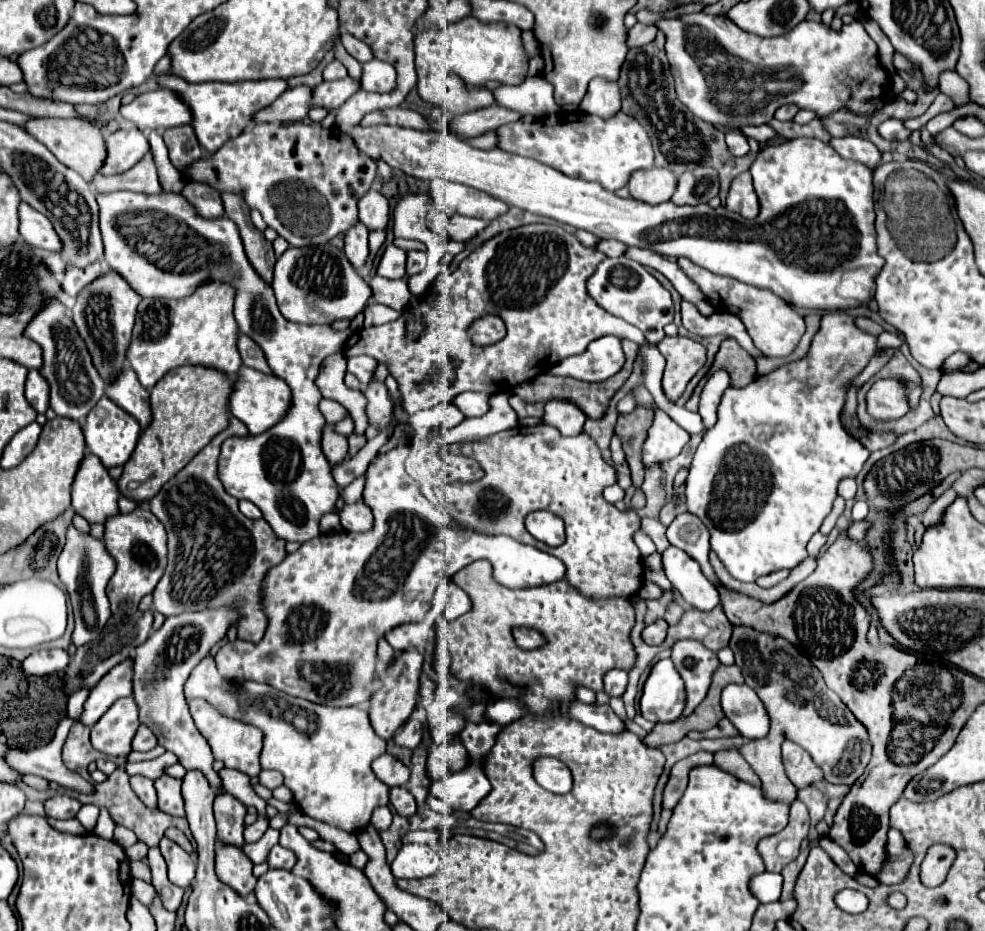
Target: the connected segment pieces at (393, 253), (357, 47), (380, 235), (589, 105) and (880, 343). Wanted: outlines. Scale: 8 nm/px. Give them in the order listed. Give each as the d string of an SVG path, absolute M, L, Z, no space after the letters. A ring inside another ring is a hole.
M390 244L390 246L386 246L386 250L382 254L382 260L378 264L378 276L390 278L390 280L402 278L406 274L404 264L406 264L406 252L396 248L394 244Z
M342 34L342 44L344 44L344 48L348 50L348 54L350 54L350 56L358 58L358 62L360 62L360 64L364 64L364 62L368 62L368 60L372 60L372 58L374 58L372 50L370 50L362 40L354 38L352 34Z
M382 230L382 232L370 232L370 238L368 238L370 256L368 256L368 260L366 260L366 266L370 266L370 264L374 262L374 256L376 256L376 252L380 250L380 246L382 246L384 238L386 238L386 232L384 232L384 230Z
M602 78L590 82L586 98L580 102L580 110L586 114L596 114L600 118L612 118L622 108L620 90L616 82L606 82Z
M882 332L876 340L876 350L882 352L882 350L888 350L888 348L896 348L900 344L902 344L902 340L898 338L896 332Z

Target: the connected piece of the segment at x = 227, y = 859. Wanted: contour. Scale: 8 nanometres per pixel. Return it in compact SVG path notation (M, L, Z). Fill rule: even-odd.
M216 842L216 874L220 882L228 884L242 898L254 892L256 878L252 874L252 862L234 846Z

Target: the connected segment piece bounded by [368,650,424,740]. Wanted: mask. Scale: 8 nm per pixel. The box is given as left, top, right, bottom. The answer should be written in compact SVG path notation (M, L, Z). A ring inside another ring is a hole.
M402 650L394 662L386 668L386 674L382 678L382 688L372 694L370 698L370 722L374 732L388 740L394 736L394 732L408 720L416 706L416 696L418 696L418 676L422 668L422 654L418 650Z

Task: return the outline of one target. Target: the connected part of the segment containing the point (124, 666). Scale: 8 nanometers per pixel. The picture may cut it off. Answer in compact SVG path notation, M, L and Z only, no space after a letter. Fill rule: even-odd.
M126 660L114 666L114 670L110 670L110 674L106 674L106 678L102 678L102 682L98 682L90 690L90 696L78 722L82 722L84 726L94 726L116 700L126 698L130 694L130 660Z

